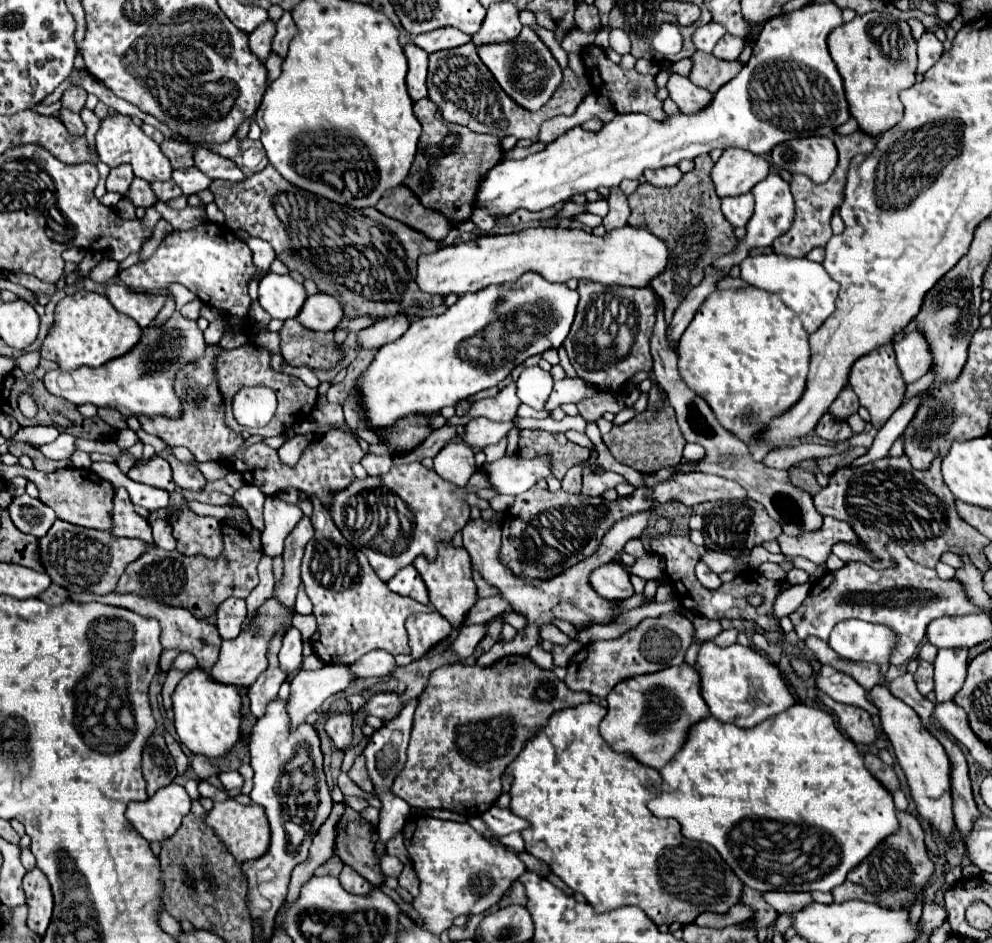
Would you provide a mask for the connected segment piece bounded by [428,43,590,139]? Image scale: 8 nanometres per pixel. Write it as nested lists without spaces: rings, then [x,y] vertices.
[[[466,43],[456,49],[436,51],[430,55],[428,65],[428,99],[436,103],[442,117],[450,123],[464,125],[474,133],[488,133],[494,137],[514,135],[516,139],[534,139],[544,121],[556,115],[572,115],[586,91],[590,91],[588,79],[576,79],[576,75],[570,69],[564,69],[564,79],[550,97],[550,101],[542,105],[538,111],[528,111],[516,105],[516,101],[512,101],[504,93],[504,89],[496,85],[496,79],[478,57],[474,43]]]

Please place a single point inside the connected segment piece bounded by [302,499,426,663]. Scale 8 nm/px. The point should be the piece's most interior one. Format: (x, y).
(356, 612)

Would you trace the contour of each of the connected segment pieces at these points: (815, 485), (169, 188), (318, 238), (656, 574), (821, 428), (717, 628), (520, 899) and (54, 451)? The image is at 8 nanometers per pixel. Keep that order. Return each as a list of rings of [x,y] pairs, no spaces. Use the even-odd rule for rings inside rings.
[[[790,467],[790,469],[788,469],[788,475],[790,475],[792,485],[804,489],[804,491],[810,493],[810,495],[816,495],[816,493],[822,491],[822,485],[818,483],[818,477],[816,477],[814,473],[804,471],[802,467]]]
[[[154,181],[154,183],[150,183],[150,187],[152,187],[154,195],[156,195],[160,201],[170,201],[170,199],[182,195],[180,187],[178,187],[174,181]]]
[[[272,165],[240,183],[214,179],[210,191],[226,215],[228,229],[244,229],[252,237],[272,243],[276,259],[288,269],[300,271],[304,279],[312,279],[318,291],[338,299],[348,319],[370,315],[380,321],[404,315],[408,307],[428,311],[444,305],[444,297],[420,293],[416,285],[416,259],[422,253],[438,251],[442,241],[428,239],[376,209],[352,209],[302,191],[280,177]]]
[[[646,553],[632,567],[628,567],[628,571],[632,575],[640,575],[642,579],[660,579],[660,577],[664,577],[664,569],[666,569],[664,563],[666,561],[660,555]]]
[[[826,411],[816,425],[816,435],[826,441],[844,441],[844,439],[850,439],[854,433],[846,421],[836,419],[832,417],[830,411]]]
[[[686,611],[684,613],[688,619],[692,619],[692,623],[694,623],[694,627],[696,627],[696,641],[710,641],[710,639],[714,639],[720,631],[722,631],[722,625],[720,625],[720,621],[712,621],[712,619],[706,619],[704,615],[692,615],[690,611]]]
[[[516,881],[506,893],[504,897],[498,901],[500,907],[506,907],[506,905],[512,905],[512,903],[520,903],[520,905],[526,905],[526,897],[524,897],[524,887]]]
[[[62,431],[56,441],[46,443],[46,445],[38,445],[38,449],[50,459],[68,459],[74,451],[74,435]]]

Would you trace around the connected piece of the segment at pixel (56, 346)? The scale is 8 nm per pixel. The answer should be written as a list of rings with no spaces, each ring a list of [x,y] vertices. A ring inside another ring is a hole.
[[[78,289],[58,301],[54,311],[54,323],[40,347],[42,359],[50,359],[60,365],[60,369],[70,371],[80,365],[100,367],[106,361],[120,357],[140,339],[140,327],[130,317],[118,313],[112,303],[100,295],[86,289]]]

